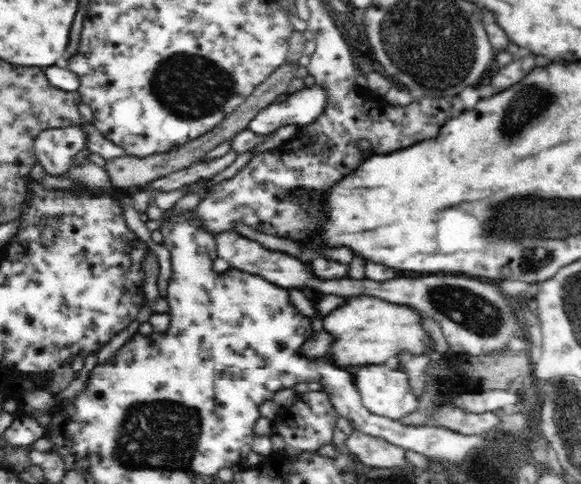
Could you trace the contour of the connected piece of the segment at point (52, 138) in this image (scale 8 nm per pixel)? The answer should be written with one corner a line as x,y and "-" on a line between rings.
80,125
44,130
34,140
38,162
48,175
60,176
80,150
88,148
88,131

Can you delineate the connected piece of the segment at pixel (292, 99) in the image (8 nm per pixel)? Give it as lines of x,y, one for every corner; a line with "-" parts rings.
318,84
306,86
289,94
284,102
270,104
260,110
247,128
255,133
268,135
288,124
306,126
312,124
318,116
322,116
326,102
326,88

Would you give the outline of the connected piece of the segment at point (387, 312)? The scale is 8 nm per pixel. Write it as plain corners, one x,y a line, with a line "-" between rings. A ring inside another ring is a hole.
352,296
348,306
334,310
324,329
336,337
335,354
330,358
342,368
351,369
372,364
396,363
398,356
409,354
425,358
436,350
436,342
424,328
423,316
411,306
392,304
374,296

